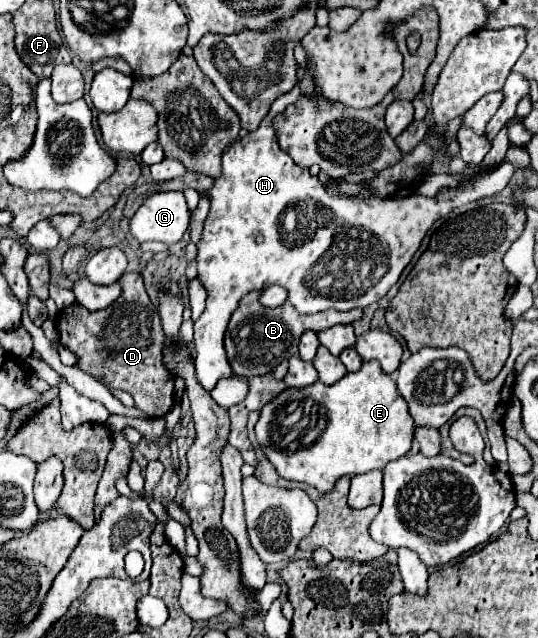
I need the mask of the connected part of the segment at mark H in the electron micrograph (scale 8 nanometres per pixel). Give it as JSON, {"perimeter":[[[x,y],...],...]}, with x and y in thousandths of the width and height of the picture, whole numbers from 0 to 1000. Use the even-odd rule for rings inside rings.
{"perimeter":[[[554,102],[554,130],[545,143],[533,149],[522,149],[519,155],[507,158],[496,183],[481,193],[481,199],[467,208],[459,208],[452,218],[441,218],[418,240],[414,240],[414,268],[400,290],[381,299],[377,306],[388,309],[392,328],[381,343],[381,359],[377,359],[377,378],[370,381],[370,400],[366,400],[366,415],[370,415],[370,437],[377,440],[385,453],[385,481],[377,494],[362,503],[362,544],[366,544],[366,563],[362,563],[362,591],[366,600],[392,613],[403,597],[433,591],[433,578],[422,566],[418,547],[414,547],[414,525],[422,516],[422,503],[437,481],[444,478],[444,469],[470,456],[470,453],[489,453],[496,447],[522,447],[526,453],[537,456],[537,472],[556,491],[597,491],[604,484],[626,484],[626,487],[649,487],[660,481],[686,481],[690,475],[701,475],[719,462],[719,456],[738,444],[742,431],[757,418],[757,412],[768,406],[771,393],[779,390],[790,365],[801,359],[801,353],[820,343],[823,337],[838,334],[846,324],[890,315],[898,309],[916,309],[931,303],[954,271],[957,262],[950,255],[931,255],[920,265],[898,271],[887,277],[883,287],[864,290],[861,296],[823,296],[812,309],[786,309],[786,306],[764,306],[742,312],[656,312],[641,306],[612,306],[604,290],[574,271],[574,265],[548,259],[548,252],[522,237],[515,227],[511,202],[507,202],[507,183],[526,174],[537,161],[552,158],[558,150],[558,129],[567,116],[565,108]],[[537,321],[548,321],[552,331],[552,346],[563,356],[559,362],[567,371],[537,384],[519,362],[519,340],[530,334]],[[574,346],[586,346],[582,371],[574,371],[578,359],[567,353],[578,353]]]}

